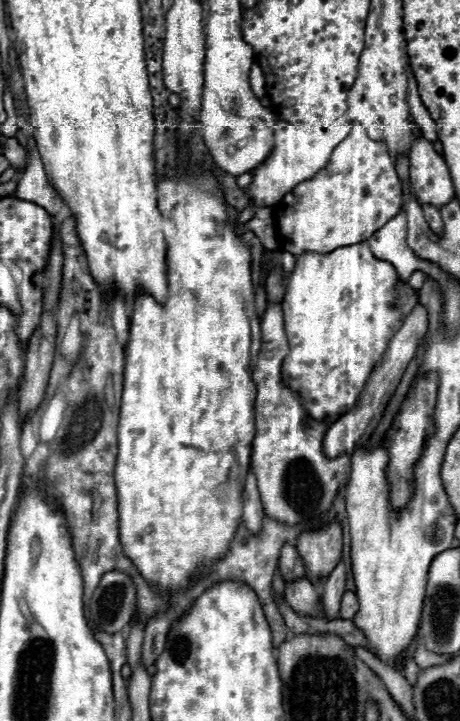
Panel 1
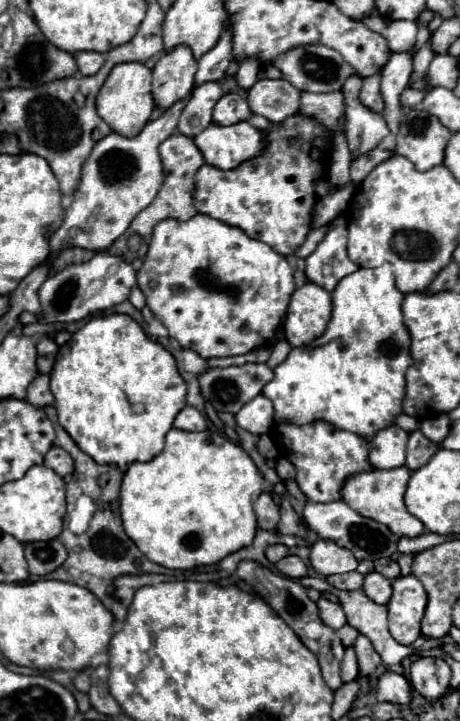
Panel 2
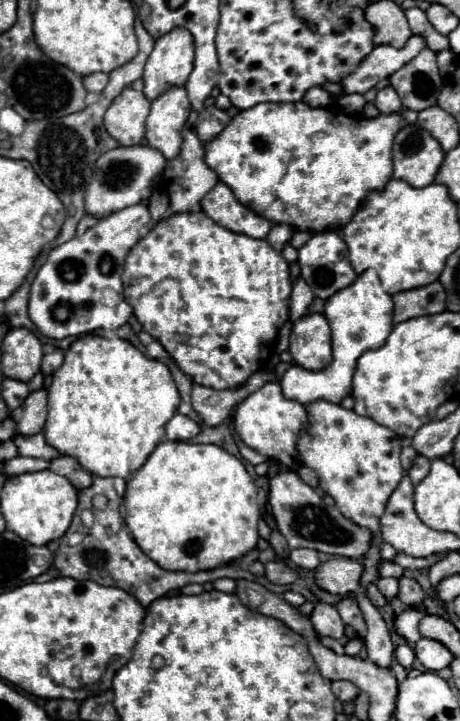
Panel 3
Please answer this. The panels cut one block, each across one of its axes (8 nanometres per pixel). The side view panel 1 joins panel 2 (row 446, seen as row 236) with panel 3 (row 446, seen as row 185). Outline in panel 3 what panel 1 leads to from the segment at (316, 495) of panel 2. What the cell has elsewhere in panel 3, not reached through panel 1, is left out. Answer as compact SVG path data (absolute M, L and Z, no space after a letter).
M316 400L306 406L310 416L310 428L300 434L298 452L300 462L312 468L318 474L320 488L330 494L336 502L336 508L360 528L372 532L372 544L366 554L360 558L364 568L360 578L360 588L356 592L356 602L364 614L368 634L364 644L368 648L368 658L378 666L390 666L394 658L394 644L390 640L390 632L378 612L376 606L368 600L366 588L372 584L378 574L380 564L380 518L384 514L386 502L400 484L404 476L404 468L400 466L400 438L392 434L386 426L380 426L372 418L358 416L354 410L346 410L340 404L332 404L326 400Z

